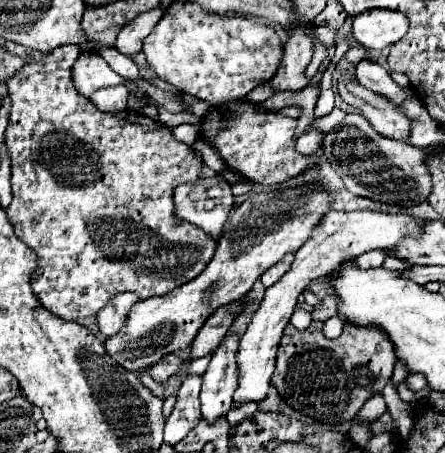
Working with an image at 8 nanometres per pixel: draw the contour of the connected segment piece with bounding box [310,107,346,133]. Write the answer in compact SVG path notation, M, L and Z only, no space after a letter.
M335 107L329 115L315 119L310 125L320 127L320 130L326 133L337 127L345 116L346 113L344 111Z

